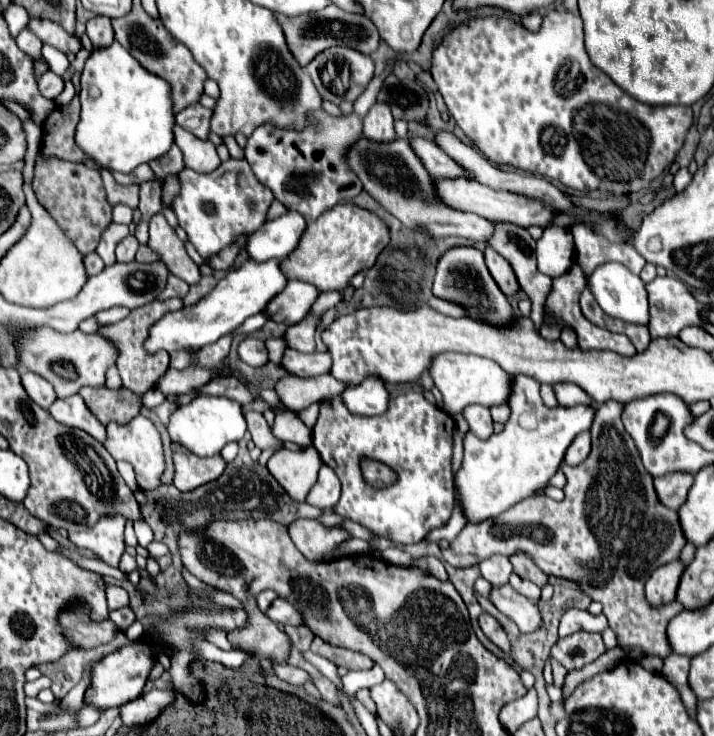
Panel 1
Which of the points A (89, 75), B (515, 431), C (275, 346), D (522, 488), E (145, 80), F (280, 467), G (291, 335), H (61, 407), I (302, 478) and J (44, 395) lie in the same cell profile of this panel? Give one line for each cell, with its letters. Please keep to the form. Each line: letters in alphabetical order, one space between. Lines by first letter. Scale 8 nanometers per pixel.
A E
B D
C
F I
G
H
J

